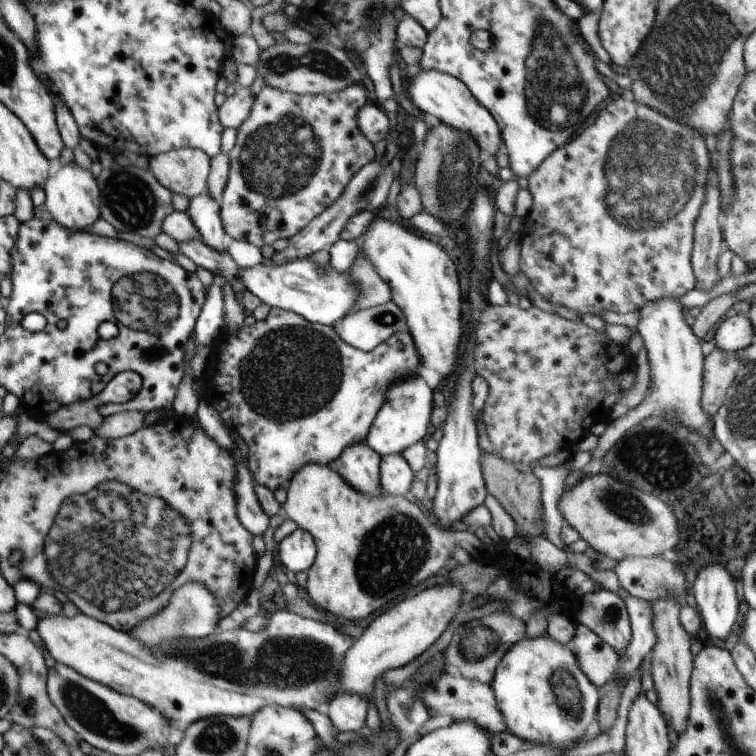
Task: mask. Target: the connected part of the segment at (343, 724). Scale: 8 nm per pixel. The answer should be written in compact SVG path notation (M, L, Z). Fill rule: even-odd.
M337 690L337 695L328 707L328 718L339 732L365 731L369 700L360 694Z

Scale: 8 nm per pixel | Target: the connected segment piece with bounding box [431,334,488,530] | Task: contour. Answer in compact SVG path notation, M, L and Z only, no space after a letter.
M474 335L470 336L468 354L466 354L466 368L462 370L456 384L454 399L448 406L448 415L443 424L443 435L438 443L438 448L432 455L435 460L437 472L437 488L433 497L433 520L446 530L453 530L452 525L456 521L462 520L466 514L472 512L477 506L485 504L488 496L486 484L482 472L482 453L484 452L478 445L478 432L472 416L472 380L476 372L473 370L474 362Z

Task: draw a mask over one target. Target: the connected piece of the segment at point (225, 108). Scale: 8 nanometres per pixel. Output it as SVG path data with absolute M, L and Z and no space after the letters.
M236 86L235 93L226 97L224 103L218 107L220 124L224 128L238 128L250 114L254 106L255 95L250 87Z

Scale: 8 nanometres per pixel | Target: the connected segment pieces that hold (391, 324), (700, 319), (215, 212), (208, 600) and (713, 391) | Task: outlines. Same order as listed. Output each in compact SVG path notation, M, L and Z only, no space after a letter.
M394 301L347 314L333 328L346 344L366 352L374 350L392 334L408 332L404 313Z
M738 291L716 296L708 304L705 304L704 308L701 308L700 314L696 316L691 329L703 343L708 344L710 342L714 329L726 317L726 312L739 301L736 298Z
M208 191L190 199L188 213L206 246L218 252L227 250L229 238L222 224L220 205Z
M187 582L178 591L175 591L170 602L156 616L140 622L140 626L136 626L136 630L132 630L130 635L134 636L136 640L144 642L144 646L160 646L166 640L173 644L180 640L191 642L219 632L220 620L220 607L216 596L212 592L208 592L208 588L199 582Z
M708 346L704 357L702 410L711 418L724 404L740 367L741 361L736 353Z

